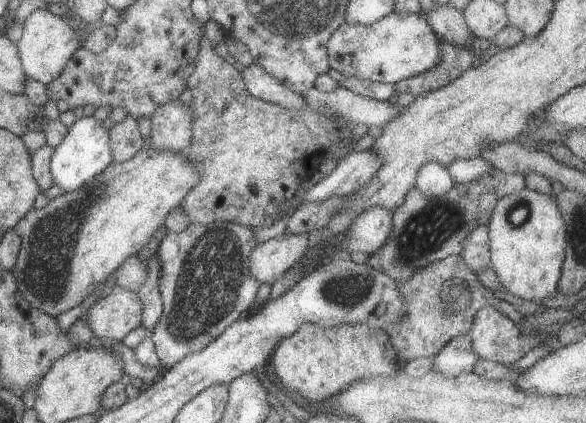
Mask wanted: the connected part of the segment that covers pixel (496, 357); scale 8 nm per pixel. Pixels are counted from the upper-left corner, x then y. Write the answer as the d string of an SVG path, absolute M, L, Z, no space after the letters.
M486 305L476 313L469 333L473 340L474 352L477 352L481 359L512 365L523 356L526 356L532 348L539 346L540 343L544 343L556 332L566 330L567 327L564 323L556 322L554 325L542 328L539 333L527 334L521 328L518 328L516 323L507 314L500 312L496 307Z

